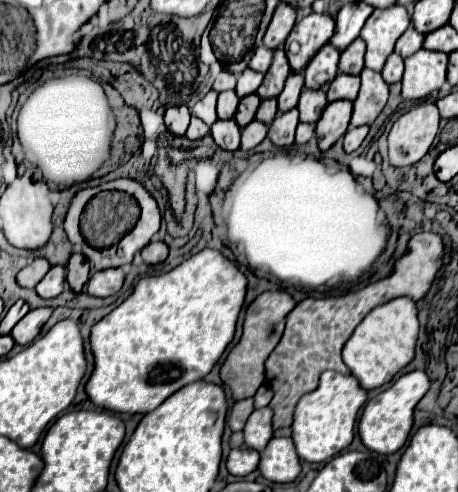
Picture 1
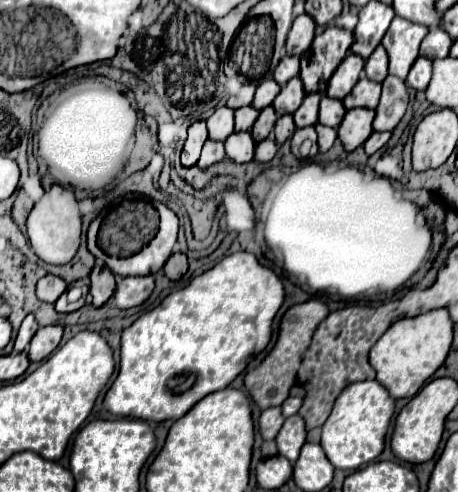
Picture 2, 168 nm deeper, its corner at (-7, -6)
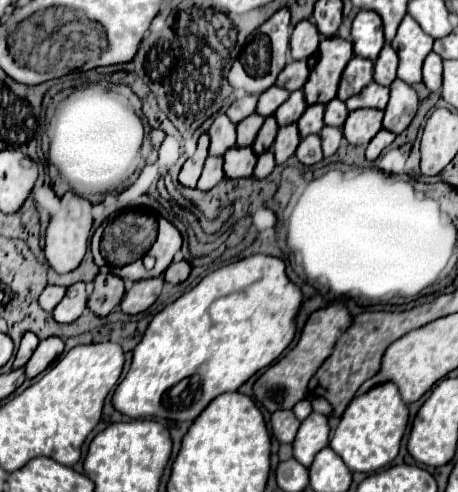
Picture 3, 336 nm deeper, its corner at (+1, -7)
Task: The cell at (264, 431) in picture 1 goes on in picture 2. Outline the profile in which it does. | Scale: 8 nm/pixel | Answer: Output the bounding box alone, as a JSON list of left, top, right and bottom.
[276,416,306,462]

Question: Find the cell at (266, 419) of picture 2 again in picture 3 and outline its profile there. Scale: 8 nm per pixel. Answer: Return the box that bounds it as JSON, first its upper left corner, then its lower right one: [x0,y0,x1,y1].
[270,411,300,443]

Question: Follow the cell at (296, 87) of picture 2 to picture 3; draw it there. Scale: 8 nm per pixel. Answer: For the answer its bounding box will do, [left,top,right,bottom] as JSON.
[276,91,306,125]

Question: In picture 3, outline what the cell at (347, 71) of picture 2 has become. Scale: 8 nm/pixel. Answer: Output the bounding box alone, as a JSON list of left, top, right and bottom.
[336,57,372,101]

